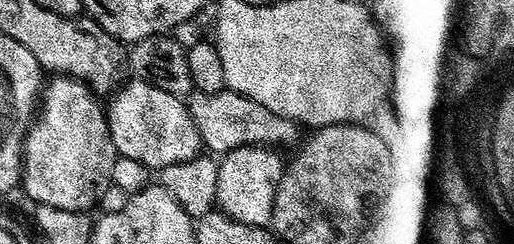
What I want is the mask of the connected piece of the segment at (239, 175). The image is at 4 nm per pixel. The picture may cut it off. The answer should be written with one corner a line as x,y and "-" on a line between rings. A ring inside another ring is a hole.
247,145
231,149
219,158
217,167
217,195
215,204
219,212
225,213
230,219
247,225
267,226
272,219
275,192
278,191
279,179
285,169
285,158
280,158
275,148
266,145

